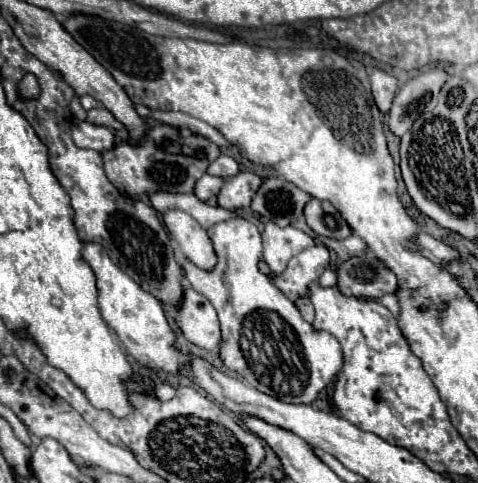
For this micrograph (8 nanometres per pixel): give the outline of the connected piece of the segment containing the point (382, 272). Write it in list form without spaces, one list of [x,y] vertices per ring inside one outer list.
[[[367,252],[365,256],[355,256],[339,264],[337,288],[345,296],[379,300],[397,290],[397,278],[381,260]]]

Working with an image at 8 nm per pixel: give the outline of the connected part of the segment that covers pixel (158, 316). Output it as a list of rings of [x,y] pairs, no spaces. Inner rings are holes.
[[[87,242],[85,248],[83,248],[83,258],[85,262],[93,268],[95,276],[97,276],[97,288],[99,288],[99,308],[101,308],[101,314],[103,314],[103,320],[109,324],[109,328],[117,334],[121,346],[127,350],[127,354],[131,354],[141,366],[145,368],[151,368],[155,372],[167,372],[167,374],[179,374],[181,370],[181,364],[179,360],[183,358],[181,350],[177,348],[175,344],[175,332],[173,328],[169,326],[167,322],[167,316],[165,316],[165,310],[163,310],[163,304],[149,292],[145,292],[139,284],[135,284],[109,256],[107,252],[103,250],[101,244],[95,244],[95,242]]]

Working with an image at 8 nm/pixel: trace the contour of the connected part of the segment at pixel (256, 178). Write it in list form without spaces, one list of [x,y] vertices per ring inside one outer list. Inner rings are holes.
[[[239,172],[237,176],[227,178],[219,192],[219,206],[227,210],[247,210],[261,182],[265,182],[265,178],[253,172]]]

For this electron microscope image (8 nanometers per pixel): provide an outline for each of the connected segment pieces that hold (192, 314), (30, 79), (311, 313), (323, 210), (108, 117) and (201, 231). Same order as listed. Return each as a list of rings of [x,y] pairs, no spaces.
[[[183,282],[183,302],[175,318],[189,342],[209,352],[219,352],[221,328],[219,328],[217,310],[189,282]]]
[[[27,74],[27,76],[19,82],[19,94],[21,94],[23,98],[35,98],[35,96],[39,96],[39,84],[37,84],[37,80],[35,80],[33,74]]]
[[[299,298],[295,304],[297,304],[297,308],[299,308],[301,316],[303,316],[307,322],[313,322],[313,318],[315,318],[315,310],[313,310],[313,304],[311,304],[307,298]]]
[[[311,198],[309,206],[305,206],[303,212],[305,212],[305,220],[309,228],[319,236],[327,236],[335,240],[343,240],[351,236],[351,228],[329,202]]]
[[[93,108],[93,110],[89,110],[89,112],[87,112],[87,120],[89,120],[91,124],[115,128],[115,116],[113,116],[107,108]]]
[[[169,210],[163,214],[165,226],[171,236],[173,254],[179,264],[189,260],[195,266],[211,272],[217,264],[217,254],[213,242],[205,228],[189,214],[181,210]]]

